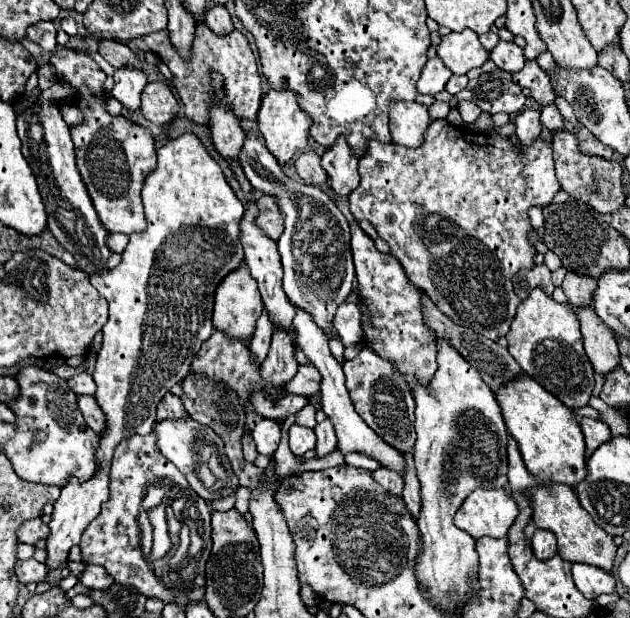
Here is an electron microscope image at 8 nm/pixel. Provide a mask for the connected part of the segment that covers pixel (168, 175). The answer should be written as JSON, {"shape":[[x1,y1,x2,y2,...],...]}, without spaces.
{"shape":[[182,134,172,142,158,148,158,164,150,172,142,188,142,202,146,210,148,228,140,234,130,234,130,242,122,252,122,262,100,276,90,276,92,286,108,300,110,318,102,328,104,342,98,352,96,370,96,402,106,416,106,430,100,434,96,450,96,472,90,480,78,482,76,476,62,488,60,498,54,502,50,536,48,536,48,570,54,570,68,560,68,552,80,542,86,526,100,514,102,502,110,496,110,466,120,440,132,434,150,434,156,422,156,406,160,398,190,372,190,362,200,350,202,342,210,338,214,290,218,282,240,266,244,250,240,248,240,220,244,214,242,202,228,186,220,164,210,156,206,146,196,134]]}

